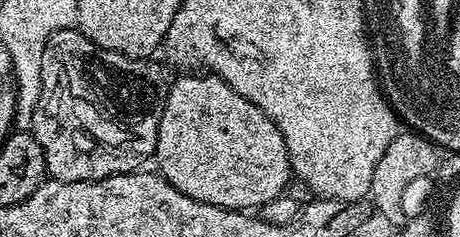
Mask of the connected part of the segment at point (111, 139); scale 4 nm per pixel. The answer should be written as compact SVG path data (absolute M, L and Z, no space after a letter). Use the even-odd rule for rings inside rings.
M81 34L72 35L71 40L60 38L53 47L57 54L67 56L60 63L51 61L43 68L40 100L30 129L45 153L48 176L63 183L87 183L91 179L138 171L146 159L154 156L169 79L155 61L123 59L123 83L127 86L123 99L127 104L122 107L97 80L91 79L75 56L96 54L95 43ZM147 102L151 102L151 107Z

